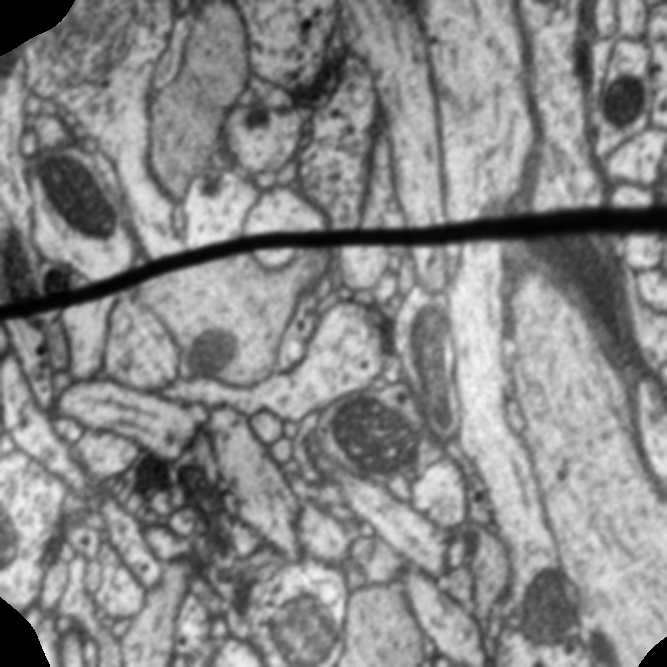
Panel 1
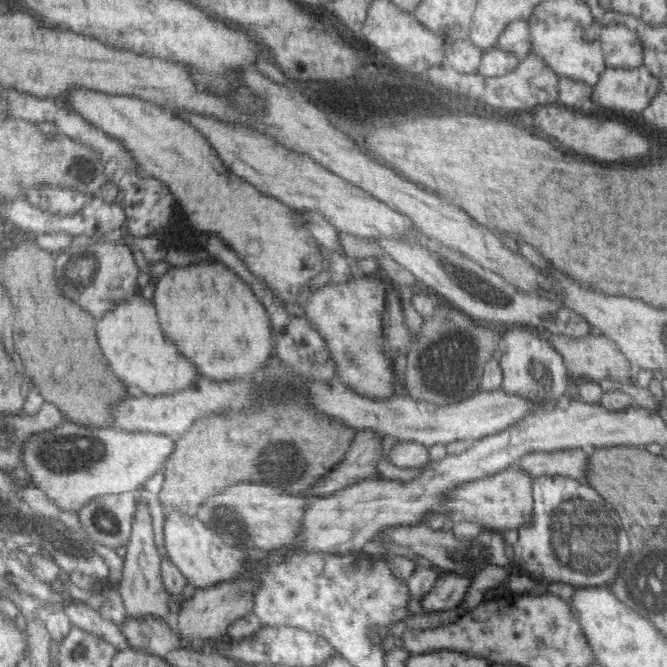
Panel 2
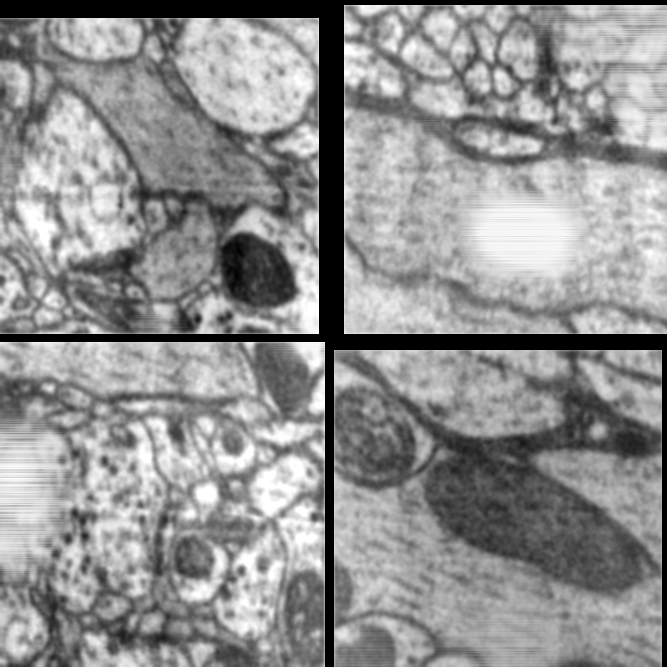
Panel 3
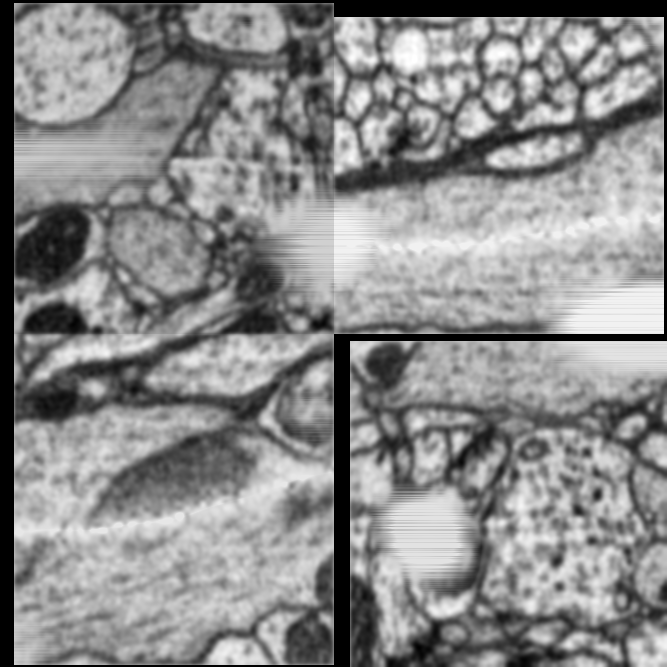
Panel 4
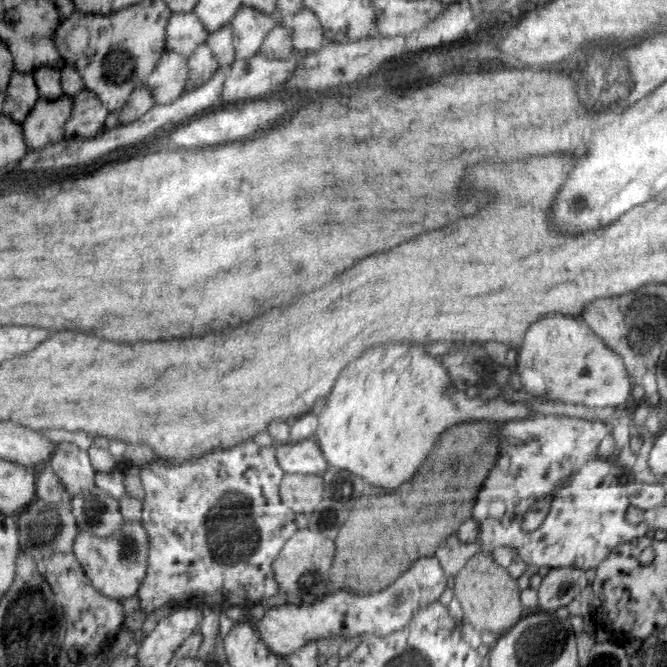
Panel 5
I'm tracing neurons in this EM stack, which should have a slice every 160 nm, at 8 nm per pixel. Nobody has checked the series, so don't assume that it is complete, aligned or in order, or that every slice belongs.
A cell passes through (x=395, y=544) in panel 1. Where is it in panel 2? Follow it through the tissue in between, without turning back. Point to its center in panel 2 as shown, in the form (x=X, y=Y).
(x=487, y=413)

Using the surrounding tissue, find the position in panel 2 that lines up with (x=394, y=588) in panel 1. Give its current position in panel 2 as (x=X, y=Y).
(x=578, y=438)

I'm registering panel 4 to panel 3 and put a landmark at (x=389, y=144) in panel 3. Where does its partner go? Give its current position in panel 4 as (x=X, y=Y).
(x=627, y=147)

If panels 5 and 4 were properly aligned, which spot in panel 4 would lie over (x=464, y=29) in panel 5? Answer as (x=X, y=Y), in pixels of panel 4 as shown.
(x=146, y=352)

